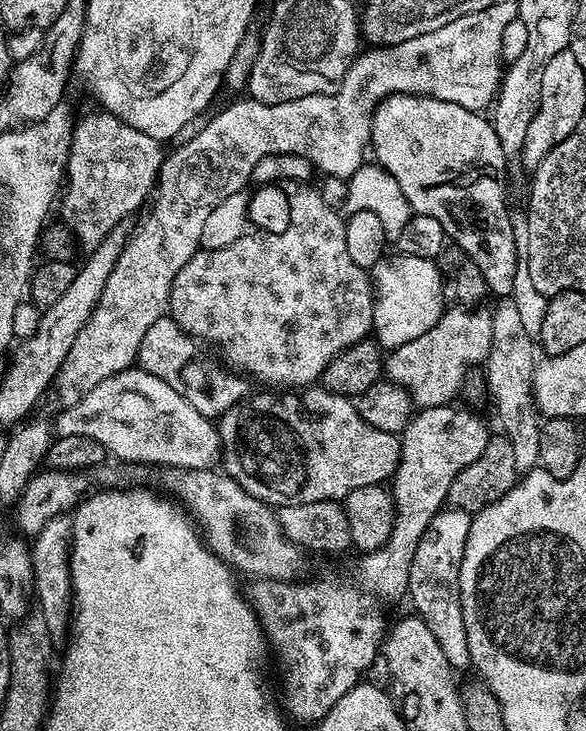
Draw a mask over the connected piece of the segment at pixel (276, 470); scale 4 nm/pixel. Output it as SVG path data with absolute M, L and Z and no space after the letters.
M308 386L303 389L304 392L299 396L296 390L264 390L268 392L260 392L249 395L247 398L233 403L233 408L228 408L221 414L218 419L218 431L220 433L220 446L222 449L222 468L227 475L232 476L238 482L238 486L242 486L242 490L246 490L254 498L263 500L265 504L279 506L294 506L302 502L318 502L319 500L339 500L343 501L345 496L350 494L350 490L354 490L358 486L370 486L371 484L384 484L391 481L392 475L396 473L396 467L400 461L400 436L394 432L383 432L374 426L370 426L370 422L366 422L366 418L362 418L362 414L358 414L355 403L349 397L342 394L334 394L329 392L323 386Z

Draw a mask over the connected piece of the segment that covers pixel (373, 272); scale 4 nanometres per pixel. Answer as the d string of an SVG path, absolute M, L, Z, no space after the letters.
M401 252L393 253L383 255L369 271L373 290L372 334L376 342L386 350L426 334L444 311L444 276L437 261Z

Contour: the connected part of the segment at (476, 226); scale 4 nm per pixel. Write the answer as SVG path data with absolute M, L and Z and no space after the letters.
M397 94L387 96L386 99L376 107L372 114L372 136L370 139L370 152L375 163L388 171L405 195L406 202L409 203L411 211L417 216L429 216L438 218L444 227L444 235L449 241L452 240L457 245L459 251L466 253L474 262L478 262L478 270L482 270L482 278L486 278L489 289L496 294L504 294L508 287L516 280L516 236L512 233L512 220L508 217L508 204L504 201L504 179L507 178L509 157L505 156L502 150L502 142L498 142L498 134L494 130L491 119L487 115L466 110L466 106L458 106L454 102L439 100L433 96L418 96L415 94Z

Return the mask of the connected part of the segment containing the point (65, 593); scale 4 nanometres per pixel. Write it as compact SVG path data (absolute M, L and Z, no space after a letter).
M69 513L55 516L33 537L32 553L33 589L38 608L43 612L46 626L50 626L53 641L60 642L69 635L72 600L72 542L73 522Z

